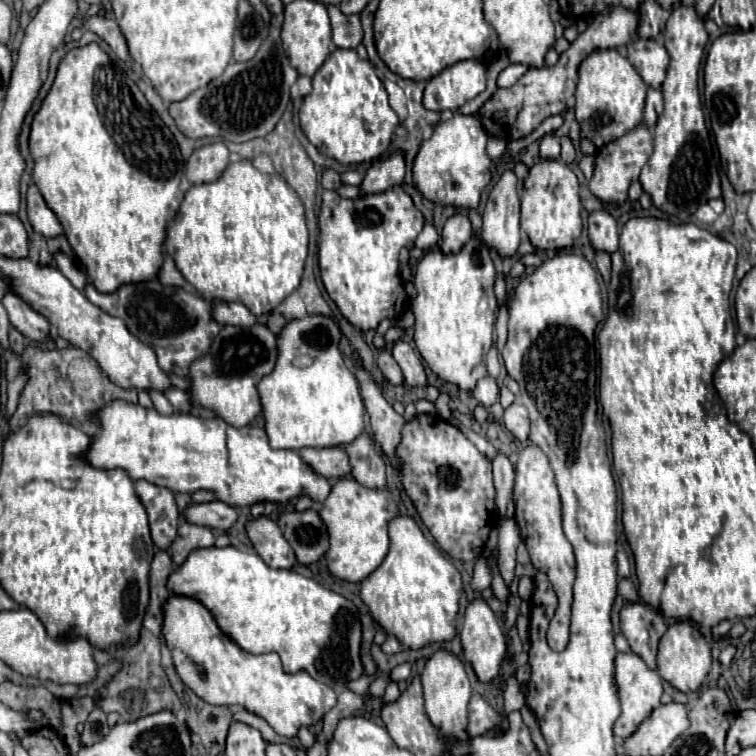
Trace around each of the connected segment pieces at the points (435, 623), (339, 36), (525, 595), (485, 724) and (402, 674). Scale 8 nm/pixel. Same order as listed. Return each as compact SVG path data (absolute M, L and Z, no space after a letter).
M399 514L389 522L389 552L385 560L361 580L359 596L373 620L397 636L405 648L423 648L429 642L445 642L455 636L455 614L459 610L461 574L443 552L429 542L411 516Z
M327 6L331 28L333 28L333 42L337 48L351 48L355 50L363 40L363 28L357 14L345 16L337 6Z
M524 576L518 584L518 596L521 600L529 600L534 593L534 581L532 578Z
M473 694L469 702L469 724L467 734L469 736L481 736L489 730L495 730L501 722L501 716L483 700L481 694Z
M406 662L403 664L400 664L396 666L391 672L390 672L390 678L391 680L395 682L401 682L406 681L410 678L412 671L412 666L410 663Z

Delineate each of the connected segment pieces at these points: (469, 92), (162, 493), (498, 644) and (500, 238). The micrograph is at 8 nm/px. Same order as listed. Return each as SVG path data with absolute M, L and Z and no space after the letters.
M463 60L445 68L425 86L423 106L427 110L457 112L465 102L485 90L485 66L477 60Z
M145 480L135 482L135 492L147 510L151 538L155 546L167 550L173 542L173 536L177 536L179 526L179 510L173 492L169 492L169 488L161 488Z
M483 596L475 598L469 602L469 606L463 612L463 628L461 628L461 642L463 642L463 652L465 652L465 660L473 666L475 674L479 676L481 682L489 682L493 680L493 676L499 674L501 664L505 660L505 632L501 630L497 616L493 614L493 610L489 608L487 600Z
M507 170L489 194L483 210L481 240L495 248L501 258L513 256L519 248L519 196L513 170Z

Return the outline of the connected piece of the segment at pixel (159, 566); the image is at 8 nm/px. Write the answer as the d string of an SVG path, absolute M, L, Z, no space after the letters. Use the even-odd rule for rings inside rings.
M159 550L151 562L151 572L149 572L149 584L151 584L151 604L149 604L149 612L155 614L157 618L163 618L161 612L161 604L165 602L165 598L169 598L169 590L167 590L167 578L173 572L173 562L169 552Z

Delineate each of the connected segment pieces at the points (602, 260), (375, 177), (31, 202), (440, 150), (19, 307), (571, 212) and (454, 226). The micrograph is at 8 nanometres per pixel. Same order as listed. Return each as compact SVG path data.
M597 252L595 262L597 262L597 268L599 268L599 272L601 272L603 282L607 284L607 282L609 282L609 276L611 276L611 258L609 258L605 252Z
M395 152L385 160L373 162L373 166L367 170L363 182L359 184L361 196L367 194L379 194L385 192L389 186L401 184L405 176L405 160L403 152Z
M31 184L27 188L27 218L29 218L29 224L33 226L33 230L43 236L59 236L63 230L57 216L53 216L53 212L47 208L47 204L35 184Z
M453 114L453 118L449 118L447 122L439 122L435 126L435 132L429 140L425 140L415 156L415 164L413 164L413 182L417 186L417 190L431 202L437 204L451 204L451 206L459 206L459 208L477 208L479 206L479 198L483 194L483 190L491 184L493 174L495 174L495 162L487 156L485 146L487 146L487 132L481 128L481 122L477 120L477 116L463 116L463 114Z
M9 292L3 300L3 306L9 314L11 324L29 340L47 342L49 340L49 322L45 316L35 312L29 304L25 304L19 296Z
M541 160L529 170L521 196L521 228L527 232L531 244L539 250L569 248L581 236L583 224L579 182L565 162Z
M455 214L445 222L443 228L443 242L441 242L441 252L443 254L457 254L471 238L471 222L463 214Z

